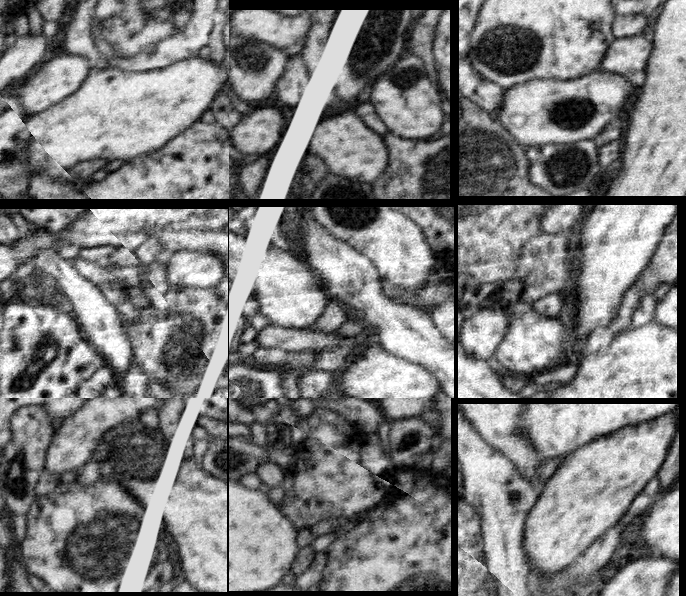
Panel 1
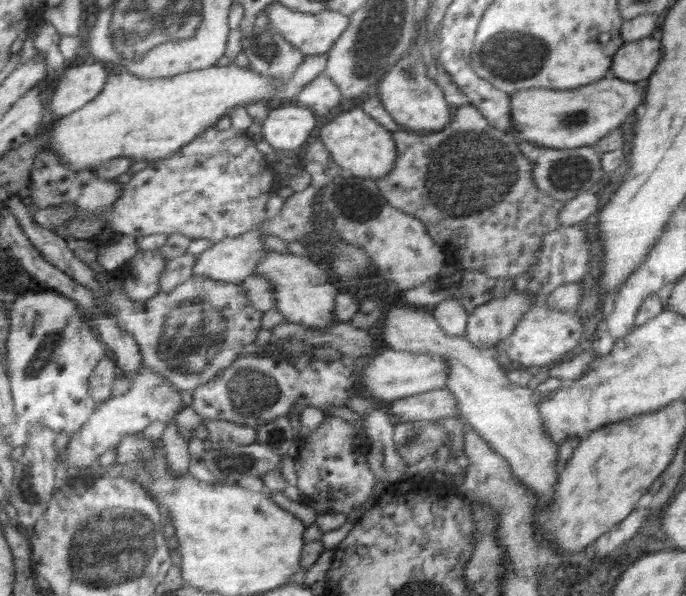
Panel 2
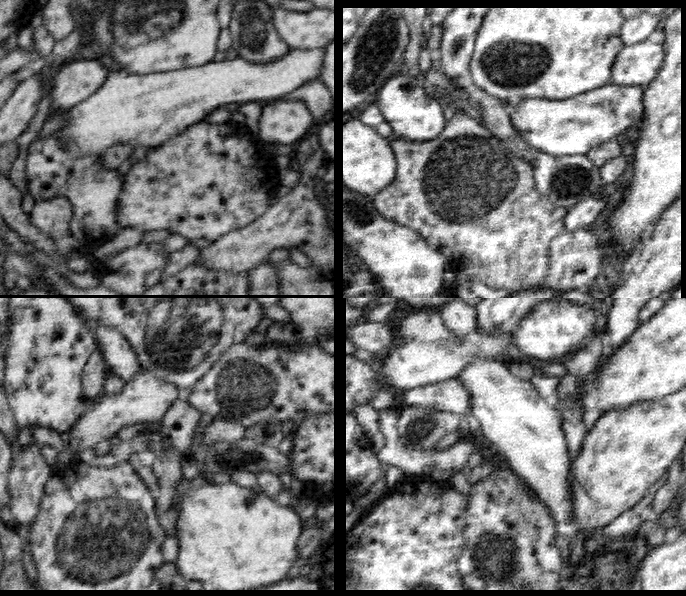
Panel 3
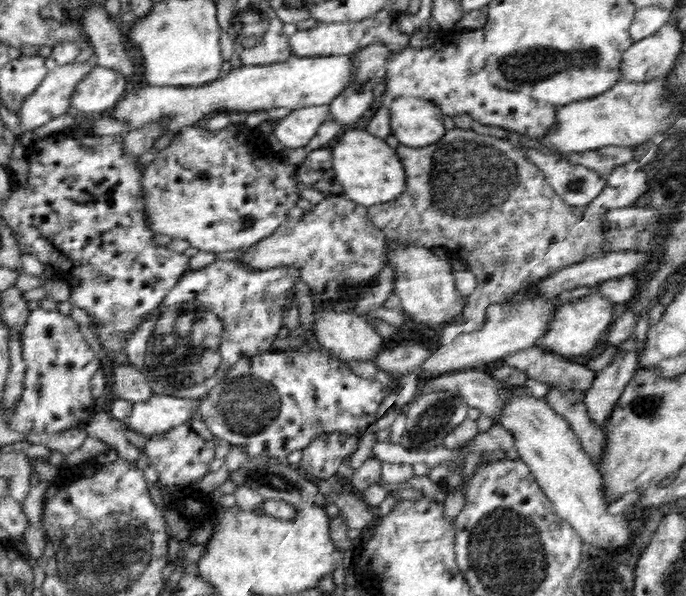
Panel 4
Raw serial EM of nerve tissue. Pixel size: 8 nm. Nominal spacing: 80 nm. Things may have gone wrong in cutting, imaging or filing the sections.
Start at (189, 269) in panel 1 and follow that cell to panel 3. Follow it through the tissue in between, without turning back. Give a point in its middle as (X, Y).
(299, 221)

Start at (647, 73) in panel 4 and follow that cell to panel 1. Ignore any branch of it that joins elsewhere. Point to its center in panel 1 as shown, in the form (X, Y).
(627, 56)

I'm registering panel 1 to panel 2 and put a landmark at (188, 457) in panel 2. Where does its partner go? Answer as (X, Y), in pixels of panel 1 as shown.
(196, 459)

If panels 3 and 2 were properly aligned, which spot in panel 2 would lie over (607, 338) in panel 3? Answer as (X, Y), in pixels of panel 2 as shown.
(604, 345)

